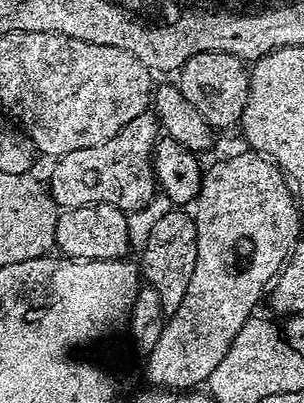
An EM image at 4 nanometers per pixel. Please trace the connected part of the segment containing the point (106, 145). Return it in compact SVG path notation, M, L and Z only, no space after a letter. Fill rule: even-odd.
M155 111L138 114L134 122L126 122L114 138L98 142L98 146L86 146L82 150L70 150L59 157L52 168L50 196L61 209L77 208L87 204L113 204L125 214L142 209L158 195L156 169L152 167L152 153L162 135L162 127Z

